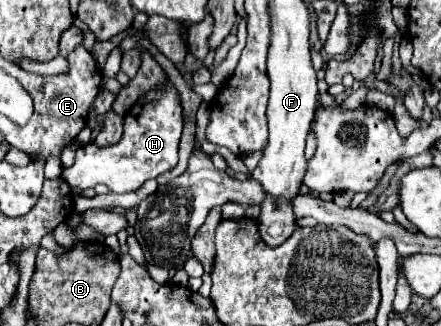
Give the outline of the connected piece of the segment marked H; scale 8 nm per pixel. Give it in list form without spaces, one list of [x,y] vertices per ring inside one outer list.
[[[172,83],[166,89],[156,89],[142,95],[136,105],[128,111],[122,139],[110,147],[98,147],[96,143],[80,145],[76,151],[76,163],[62,171],[64,181],[74,189],[94,187],[98,183],[106,185],[112,193],[136,191],[144,181],[158,177],[178,163],[178,143],[182,135],[184,119],[178,91]]]

